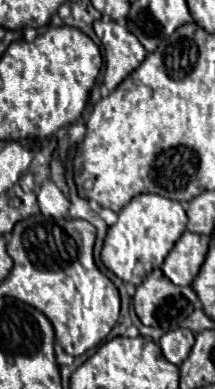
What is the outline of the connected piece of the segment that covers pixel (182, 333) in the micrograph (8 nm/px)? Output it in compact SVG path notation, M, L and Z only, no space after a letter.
M188 328L170 330L168 334L164 334L160 338L162 354L166 356L168 362L172 362L176 366L180 366L188 358L192 346L194 346L194 334Z

